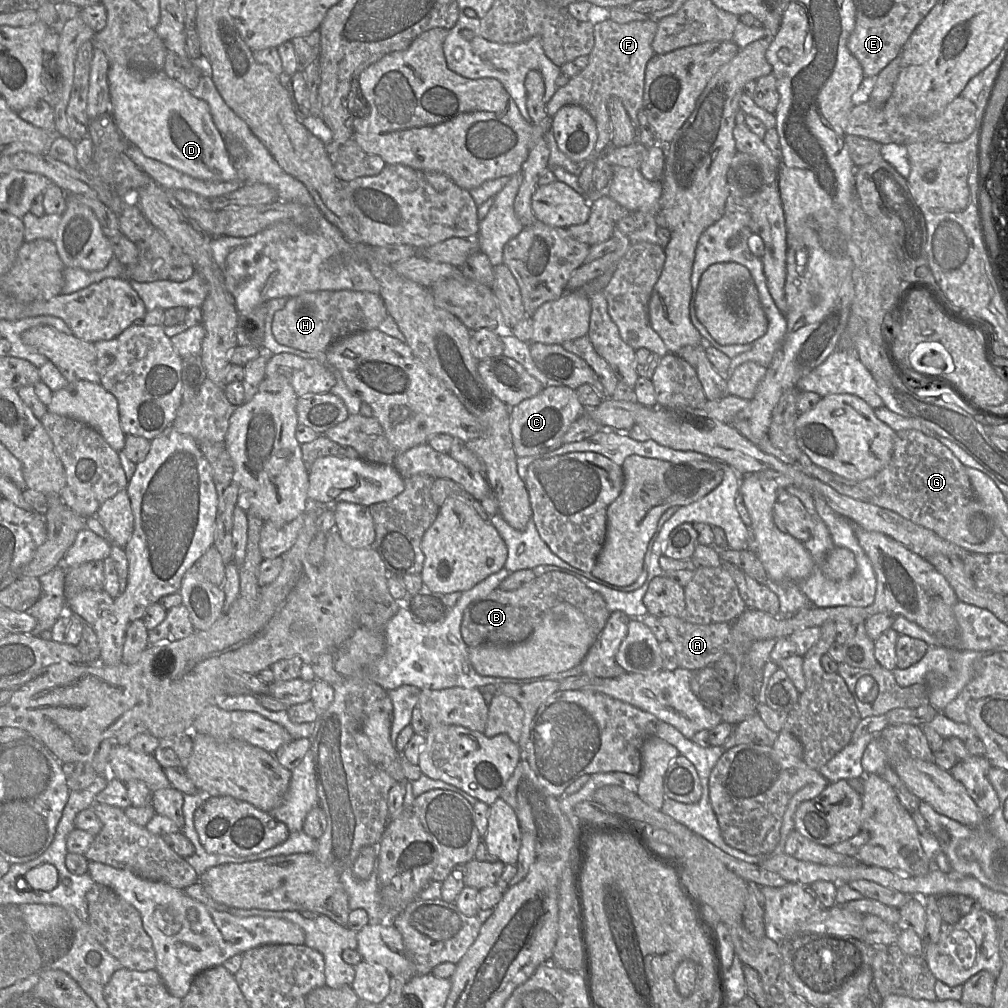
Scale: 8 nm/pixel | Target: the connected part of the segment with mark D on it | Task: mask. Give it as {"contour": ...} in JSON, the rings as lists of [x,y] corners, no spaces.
{"contour":[[[110,64],[107,79],[111,100],[110,114],[120,134],[129,144],[137,146],[145,156],[197,179],[241,181],[240,172],[227,152],[224,138],[216,128],[205,101],[194,97],[182,84],[168,77],[164,70],[146,72],[120,64]]]}

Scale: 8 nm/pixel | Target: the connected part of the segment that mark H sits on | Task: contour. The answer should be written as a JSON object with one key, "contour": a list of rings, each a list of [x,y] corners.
{"contour":[[[354,290],[305,292],[288,298],[285,306],[274,314],[272,333],[276,341],[281,345],[304,352],[325,352],[330,345],[348,335],[377,329],[378,325],[387,316],[384,301],[376,293]]]}

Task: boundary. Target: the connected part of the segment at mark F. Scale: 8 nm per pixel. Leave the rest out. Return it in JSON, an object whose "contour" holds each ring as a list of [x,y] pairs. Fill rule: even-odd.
{"contour":[[[599,14],[597,16],[596,23],[594,24],[594,47],[593,47],[591,53],[589,54],[589,63],[588,63],[588,65],[582,71],[580,71],[580,73],[578,73],[576,76],[571,77],[566,85],[564,85],[561,88],[558,88],[555,91],[555,93],[554,93],[553,97],[551,98],[551,100],[546,104],[546,112],[551,118],[556,114],[556,112],[561,107],[563,107],[565,105],[577,105],[577,106],[580,106],[583,109],[585,109],[593,117],[593,119],[596,122],[597,133],[598,133],[597,141],[596,141],[596,144],[595,144],[595,147],[594,147],[594,154],[599,154],[602,151],[604,151],[605,149],[607,149],[609,146],[611,146],[612,125],[611,125],[609,112],[608,112],[608,109],[607,109],[607,101],[612,96],[616,96],[616,97],[621,99],[621,101],[622,101],[622,103],[623,103],[629,117],[631,118],[631,121],[632,121],[633,125],[637,129],[637,141],[638,141],[638,130],[639,130],[638,112],[641,109],[643,109],[645,71],[646,71],[646,66],[647,66],[648,61],[655,54],[654,50],[652,48],[652,42],[653,42],[653,39],[654,39],[656,31],[657,31],[658,21],[659,20],[654,20],[654,19],[648,17],[647,19],[642,20],[642,21],[632,21],[632,22],[620,24],[620,23],[617,23],[617,22],[611,20],[606,15]]]}

